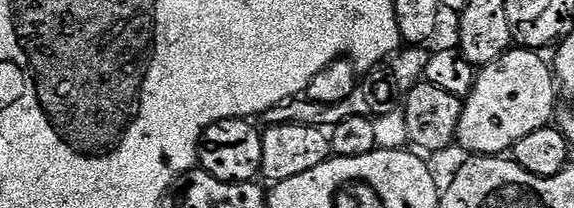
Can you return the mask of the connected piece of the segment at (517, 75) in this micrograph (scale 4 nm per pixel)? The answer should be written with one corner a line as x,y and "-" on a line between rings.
527,48
506,50
498,59
481,67
474,75
474,86
466,95
462,104
462,115
458,125
457,145
474,156
502,156
514,144
528,136
529,132
538,131
549,125
556,114
556,92
558,86
551,65
540,57
537,51

